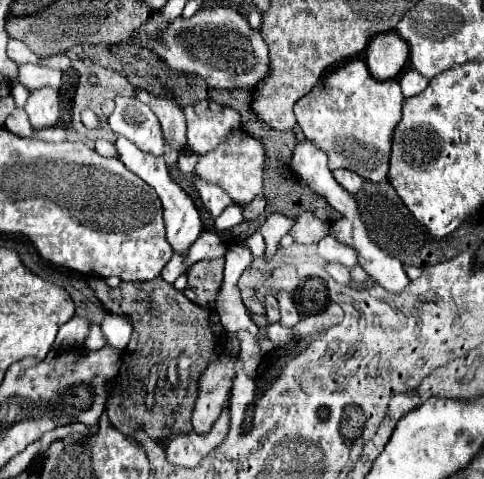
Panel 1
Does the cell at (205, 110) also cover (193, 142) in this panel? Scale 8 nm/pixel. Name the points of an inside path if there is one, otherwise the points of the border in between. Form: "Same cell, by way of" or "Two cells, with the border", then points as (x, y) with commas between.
Same cell, by way of (203, 128)

